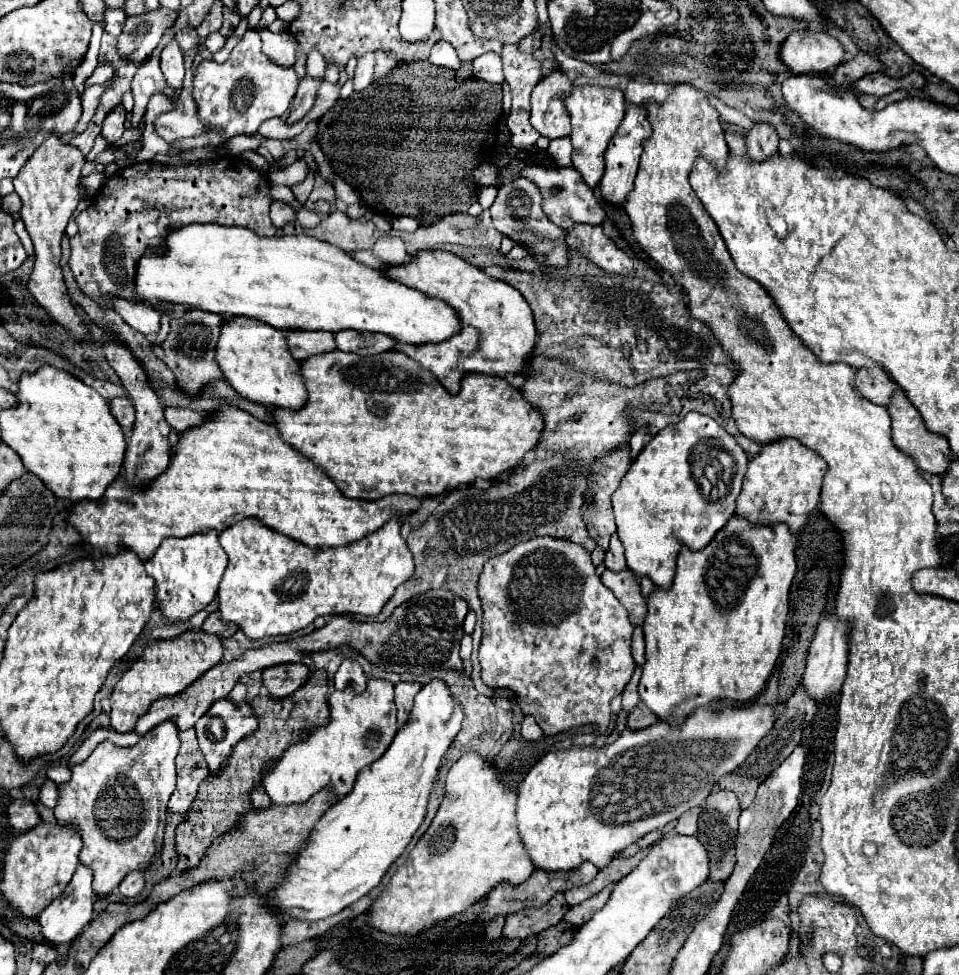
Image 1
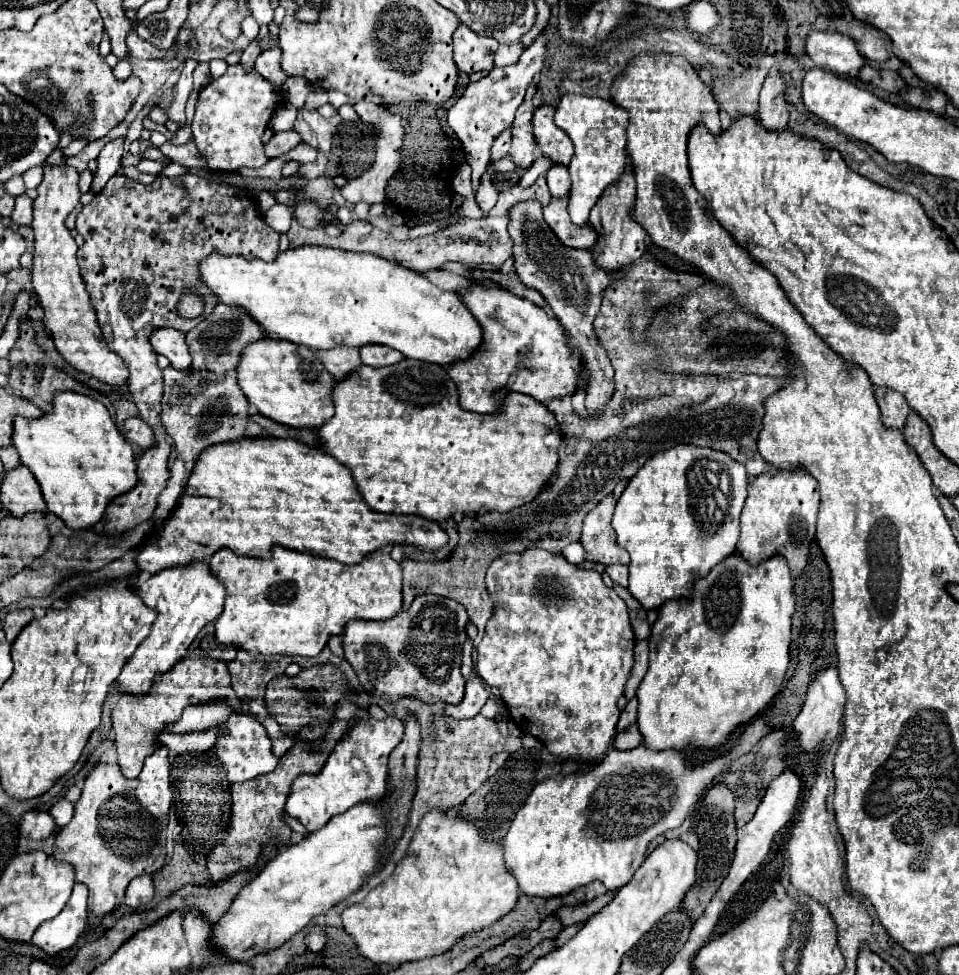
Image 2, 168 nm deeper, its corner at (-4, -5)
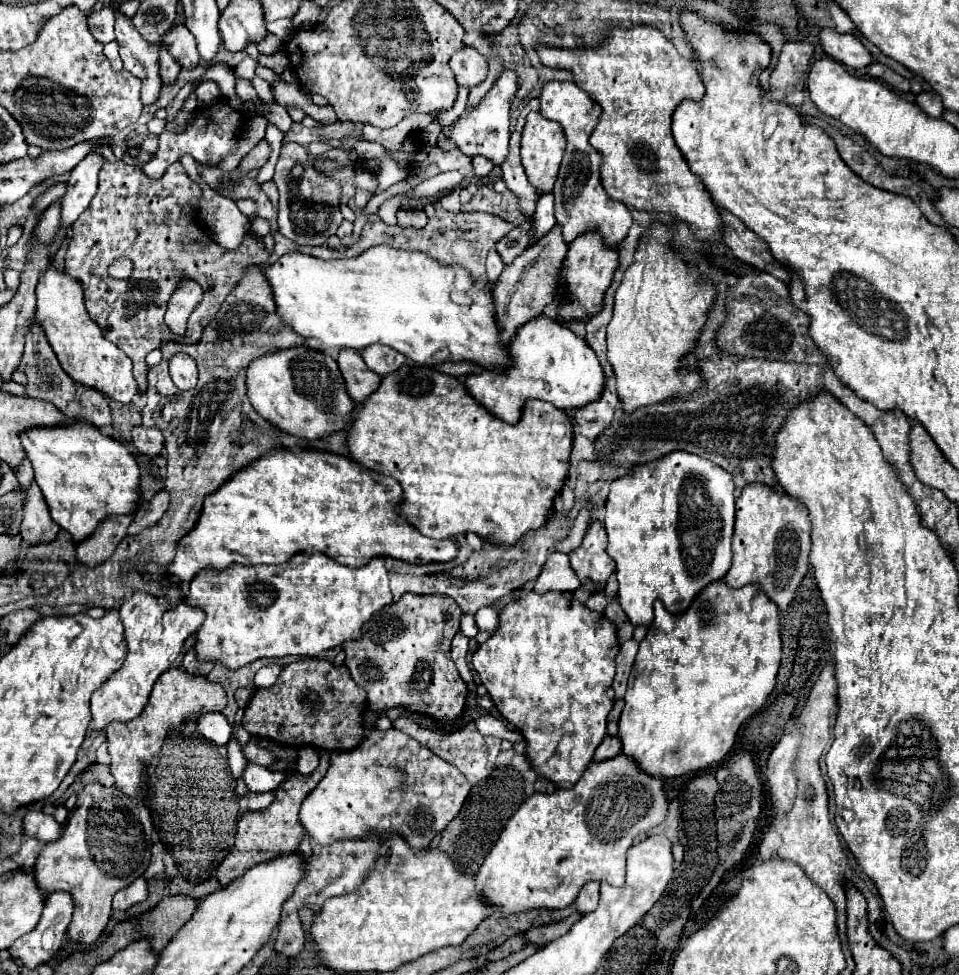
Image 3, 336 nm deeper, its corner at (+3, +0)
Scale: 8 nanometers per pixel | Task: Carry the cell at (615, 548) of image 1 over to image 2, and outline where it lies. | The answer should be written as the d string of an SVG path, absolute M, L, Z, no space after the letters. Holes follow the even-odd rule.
M616 564L616 566L608 566L606 572L608 572L608 576L612 578L612 582L620 584L622 588L628 586L628 566L620 566L620 564Z

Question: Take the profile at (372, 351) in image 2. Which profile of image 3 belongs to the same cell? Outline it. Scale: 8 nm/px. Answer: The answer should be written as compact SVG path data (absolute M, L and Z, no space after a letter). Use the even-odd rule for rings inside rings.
M369 345L361 351L361 355L363 355L367 367L371 371L375 371L377 375L391 373L391 371L399 369L399 365L409 363L409 359L405 355L401 355L395 349L389 349L387 345Z

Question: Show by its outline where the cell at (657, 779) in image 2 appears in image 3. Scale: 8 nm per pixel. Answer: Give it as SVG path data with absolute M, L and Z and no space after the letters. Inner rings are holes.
M619 753L605 761L593 761L571 789L555 789L551 795L533 793L523 801L477 871L477 889L491 905L499 905L503 913L519 913L535 907L563 909L573 903L581 885L589 881L607 881L619 887L625 883L627 851L633 839L663 823L667 813L669 801L663 779L645 773L633 757Z

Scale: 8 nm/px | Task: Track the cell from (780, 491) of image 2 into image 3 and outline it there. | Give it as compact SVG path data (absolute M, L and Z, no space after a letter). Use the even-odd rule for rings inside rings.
M749 483L737 497L735 533L733 533L733 565L725 575L731 587L759 583L765 593L785 611L795 597L803 575L809 569L811 521L805 505L785 491L777 491L763 483Z

